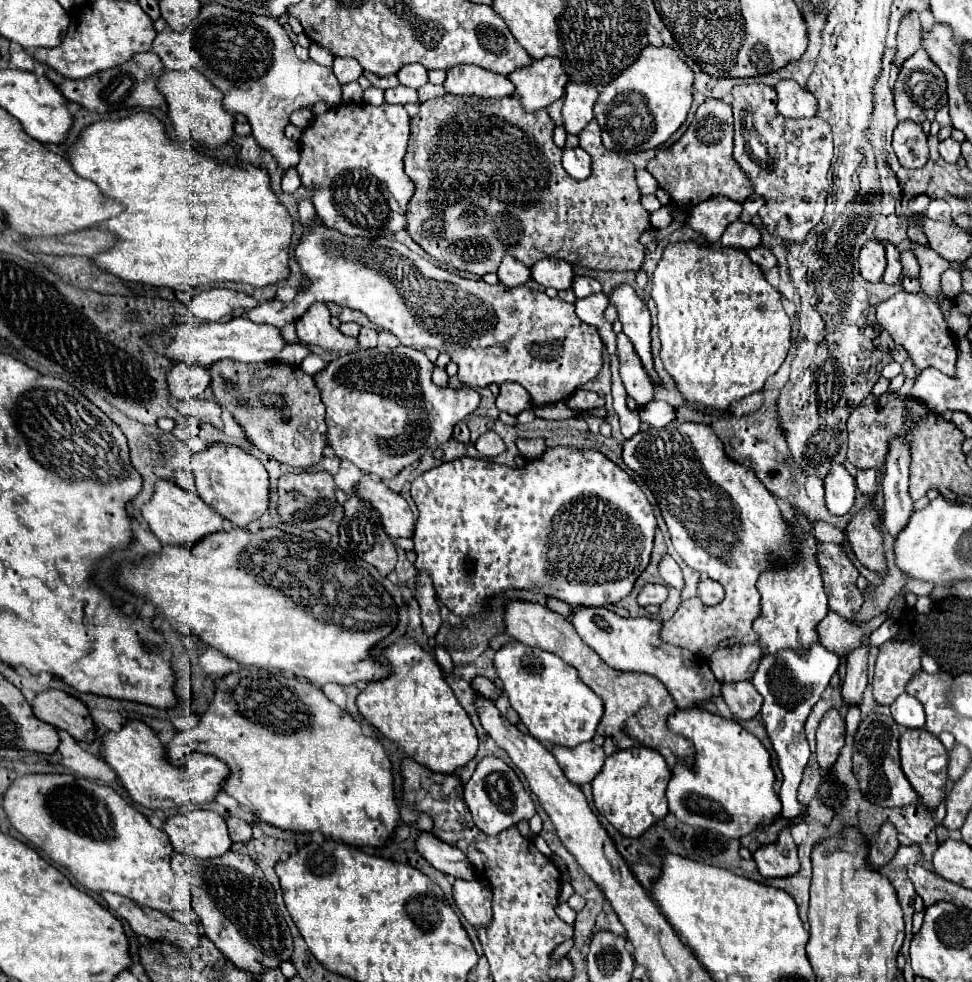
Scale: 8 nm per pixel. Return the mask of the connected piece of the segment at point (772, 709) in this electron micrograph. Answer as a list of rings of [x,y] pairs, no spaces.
[[[818,644],[802,656],[798,656],[796,652],[778,652],[778,656],[766,656],[760,660],[756,674],[752,676],[754,688],[764,698],[760,714],[766,722],[766,732],[772,740],[772,746],[780,760],[780,770],[784,774],[784,784],[780,788],[784,818],[794,818],[800,812],[800,802],[796,800],[796,792],[810,758],[810,748],[804,736],[804,722],[812,706],[820,700],[820,694],[824,692],[836,670],[838,670],[838,656],[828,652],[822,644]]]

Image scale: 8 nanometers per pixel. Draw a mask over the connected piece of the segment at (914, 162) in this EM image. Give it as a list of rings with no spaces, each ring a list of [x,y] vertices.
[[[910,120],[900,122],[894,130],[892,146],[906,168],[922,168],[928,162],[928,136],[922,132],[920,124]]]

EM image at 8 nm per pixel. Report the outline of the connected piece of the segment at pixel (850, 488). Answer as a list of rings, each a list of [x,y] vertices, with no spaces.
[[[832,464],[828,476],[824,478],[826,488],[826,506],[830,514],[844,516],[854,506],[856,480],[842,464]]]

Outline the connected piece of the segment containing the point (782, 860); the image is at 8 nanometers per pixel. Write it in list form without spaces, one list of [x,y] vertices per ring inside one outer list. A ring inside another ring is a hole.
[[[784,828],[774,844],[766,844],[754,852],[754,860],[764,878],[786,878],[798,872],[800,862],[790,828]]]

